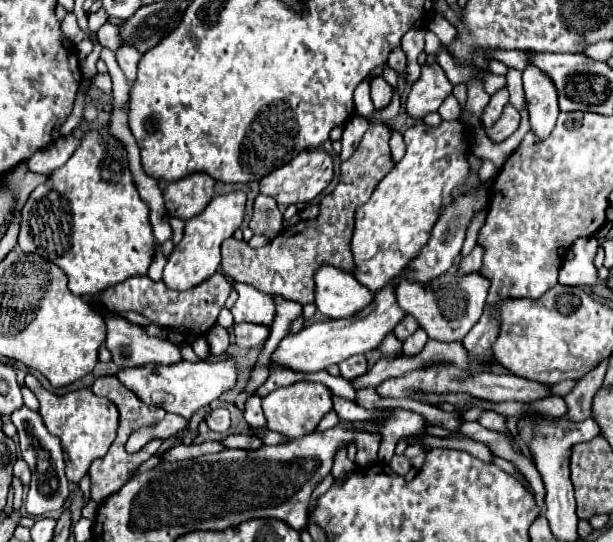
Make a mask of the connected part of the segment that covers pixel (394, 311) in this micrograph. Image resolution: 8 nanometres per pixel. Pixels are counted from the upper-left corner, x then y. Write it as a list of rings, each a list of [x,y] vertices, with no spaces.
[[[394,278],[382,290],[378,290],[376,296],[374,296],[372,306],[362,310],[354,318],[316,322],[312,326],[302,328],[296,334],[288,334],[282,340],[282,344],[272,352],[268,370],[274,372],[274,370],[280,370],[280,368],[286,368],[286,370],[310,374],[310,372],[326,370],[332,364],[340,364],[342,360],[346,360],[346,358],[350,358],[354,354],[364,354],[368,350],[374,350],[382,342],[386,332],[392,332],[396,328],[396,324],[400,322],[400,318],[404,316],[404,312],[400,310],[400,306],[396,304],[396,298],[394,298],[396,280],[398,278]]]

